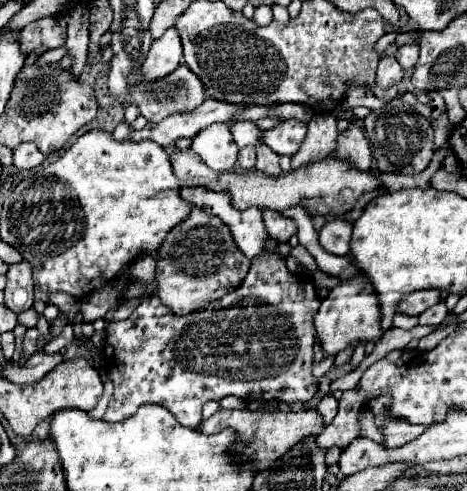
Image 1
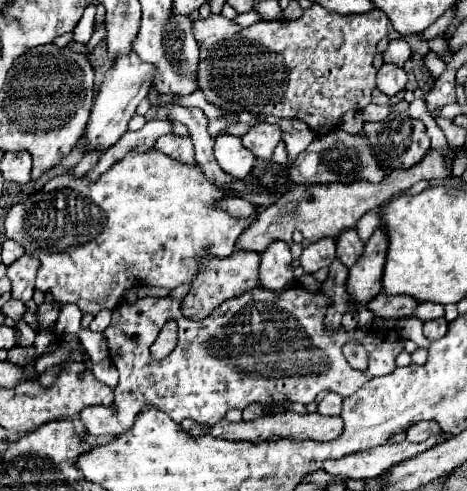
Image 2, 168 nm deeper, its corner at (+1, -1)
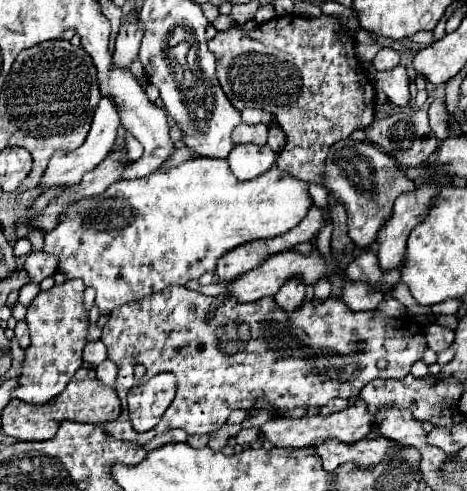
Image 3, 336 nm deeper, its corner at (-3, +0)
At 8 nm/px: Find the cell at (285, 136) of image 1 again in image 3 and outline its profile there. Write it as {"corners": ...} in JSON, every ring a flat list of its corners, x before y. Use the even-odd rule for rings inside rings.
{"corners":[[240,124,232,132,232,142,234,144,258,144,258,146,264,146,266,140,268,140,268,126,266,124,256,124,256,126]]}

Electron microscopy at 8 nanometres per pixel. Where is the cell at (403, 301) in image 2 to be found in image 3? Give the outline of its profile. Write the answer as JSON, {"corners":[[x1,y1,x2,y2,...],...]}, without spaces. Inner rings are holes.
{"corners":[[346,282,342,290,342,300,350,306,350,310,374,310,384,300,384,294,380,290,370,290,370,286,364,286,362,282]]}

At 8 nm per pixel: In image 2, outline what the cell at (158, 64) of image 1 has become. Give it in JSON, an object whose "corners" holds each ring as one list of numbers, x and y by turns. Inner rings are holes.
{"corners":[[134,51,118,57,118,61,114,61,110,65,110,69,104,75,104,81,100,83,98,95,92,105,90,119,86,123,86,131,82,135,84,153,88,153,88,151,104,153,110,149,110,145,114,145,126,133,128,121,136,113,138,103,148,95,148,89,152,87,154,73,156,73,156,67,152,67,150,63,144,63]]}

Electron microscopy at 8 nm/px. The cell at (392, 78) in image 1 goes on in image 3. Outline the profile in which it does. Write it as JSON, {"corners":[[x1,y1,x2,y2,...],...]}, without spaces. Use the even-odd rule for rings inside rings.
{"corners":[[396,66,392,70,378,72,374,80,374,90,386,94,390,102,394,102,396,106,408,104,408,98,410,98,408,86,410,86,410,80,408,80,408,72,404,66]]}

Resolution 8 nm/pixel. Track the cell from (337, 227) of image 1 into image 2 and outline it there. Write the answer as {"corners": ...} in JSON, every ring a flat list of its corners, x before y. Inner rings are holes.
{"corners":[[348,229,344,231,338,239,336,239,336,253,340,257,340,261,350,269,356,261,358,261,358,255,362,255,364,251,364,243,360,241,358,233,354,229]]}

